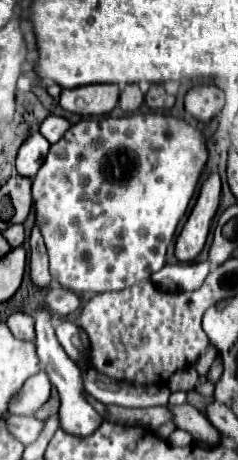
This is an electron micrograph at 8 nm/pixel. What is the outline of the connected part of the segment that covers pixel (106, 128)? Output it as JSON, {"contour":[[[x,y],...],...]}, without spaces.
{"contour":[[[137,112],[128,117],[91,117],[82,119],[72,125],[64,137],[54,143],[48,151],[48,157],[44,161],[44,165],[40,167],[38,175],[32,181],[32,199],[34,199],[34,211],[36,211],[36,225],[40,227],[40,233],[44,237],[48,255],[50,255],[50,273],[52,279],[56,279],[62,287],[76,291],[76,293],[104,293],[104,291],[120,291],[124,287],[136,285],[140,281],[150,279],[152,273],[156,273],[158,269],[164,267],[166,263],[166,247],[170,243],[170,239],[176,233],[176,225],[182,219],[182,215],[188,209],[188,203],[194,195],[196,183],[200,179],[200,173],[204,169],[208,161],[208,149],[204,145],[202,139],[202,131],[196,129],[194,125],[186,123],[180,117],[164,117],[164,113],[159,112]]]}

